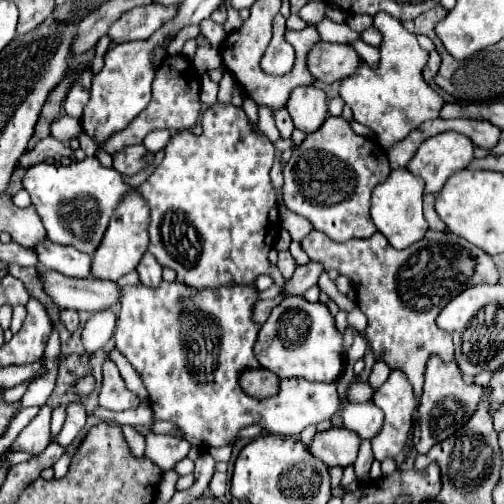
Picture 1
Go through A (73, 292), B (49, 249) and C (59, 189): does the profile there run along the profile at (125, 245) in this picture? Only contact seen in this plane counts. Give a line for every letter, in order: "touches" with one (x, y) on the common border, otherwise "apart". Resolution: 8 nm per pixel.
A: touches (102, 279)
B: touches (91, 264)
C: touches (109, 220)

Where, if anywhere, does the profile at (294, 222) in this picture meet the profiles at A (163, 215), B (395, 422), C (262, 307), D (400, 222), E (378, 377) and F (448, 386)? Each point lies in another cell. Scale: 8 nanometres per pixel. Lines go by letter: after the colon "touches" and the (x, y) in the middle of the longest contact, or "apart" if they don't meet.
A: touches (280, 218)
B: touches (409, 383)
C: apart
D: touches (396, 247)
E: touches (385, 363)
F: touches (424, 371)

